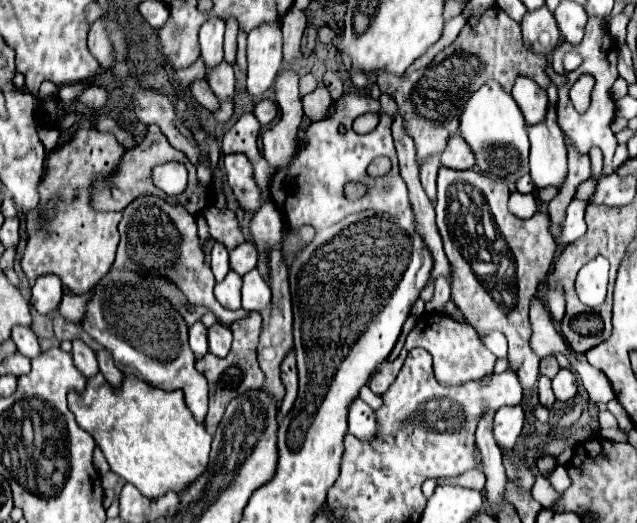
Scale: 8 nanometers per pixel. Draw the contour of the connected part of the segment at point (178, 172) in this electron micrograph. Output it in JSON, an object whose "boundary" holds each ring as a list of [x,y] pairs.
{"boundary":[[[165,162],[153,170],[153,182],[169,196],[177,196],[187,186],[187,170],[179,162]]]}

